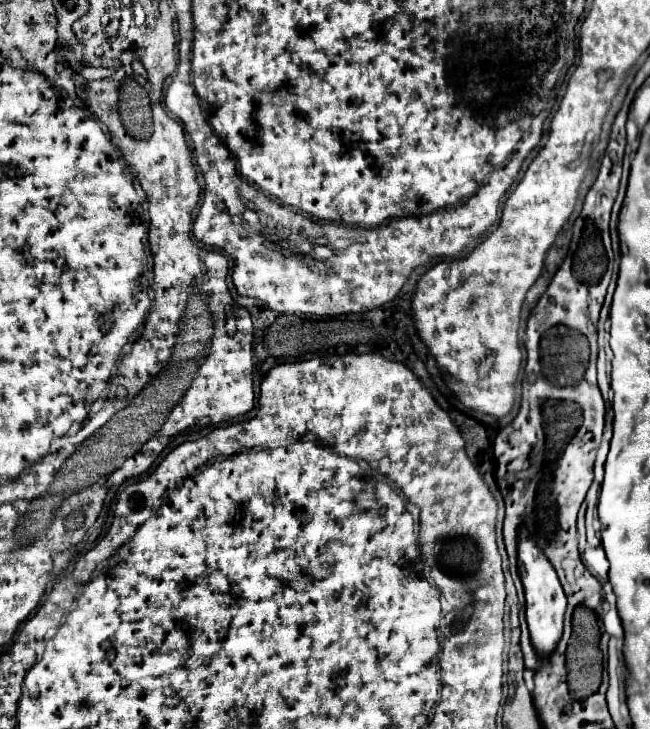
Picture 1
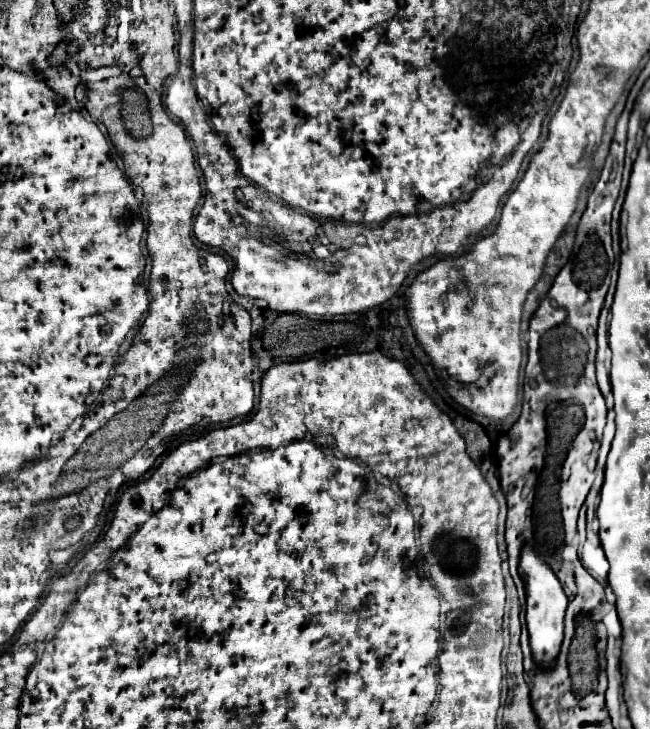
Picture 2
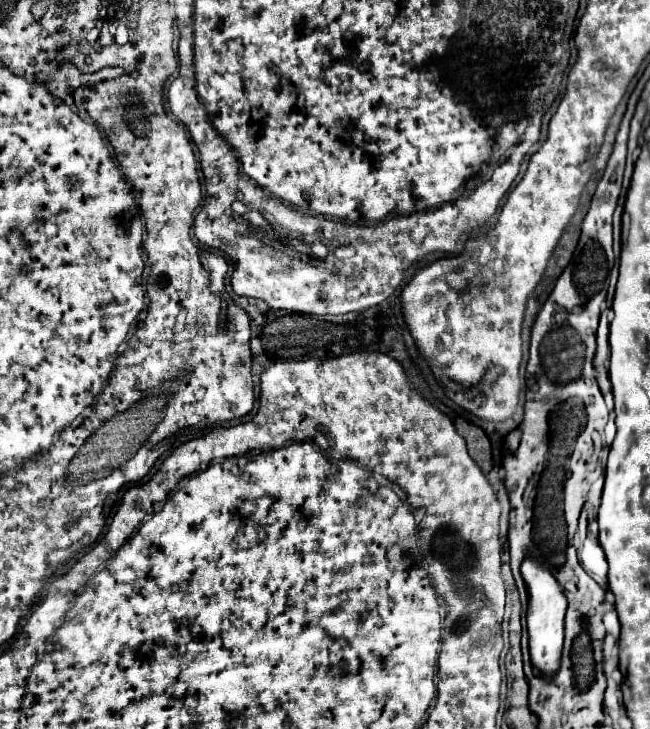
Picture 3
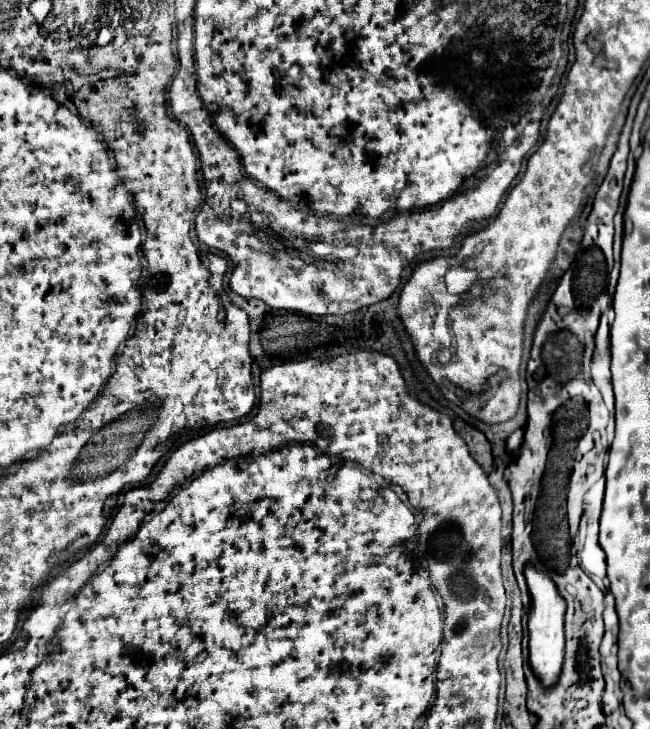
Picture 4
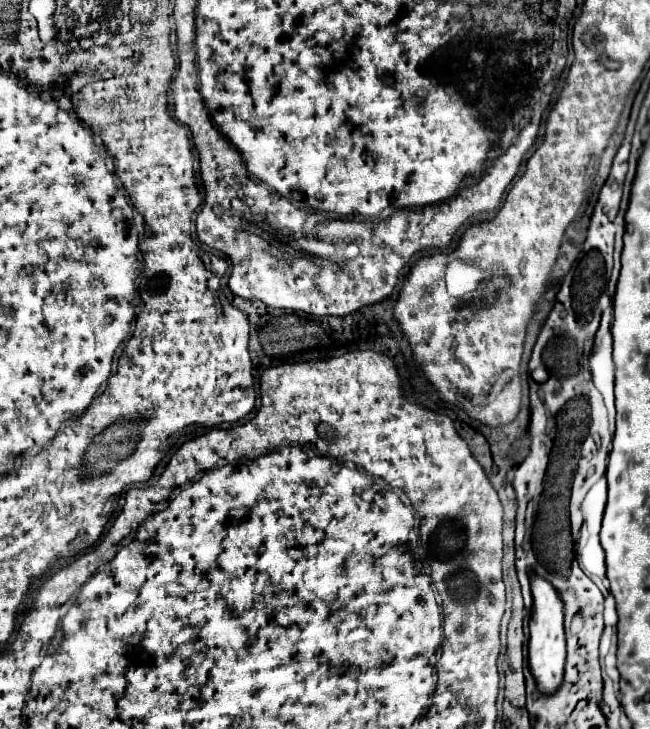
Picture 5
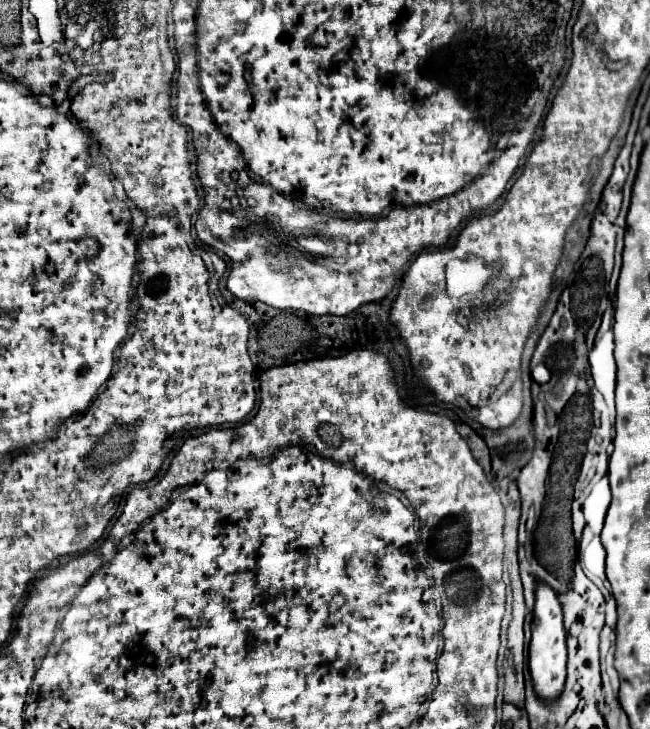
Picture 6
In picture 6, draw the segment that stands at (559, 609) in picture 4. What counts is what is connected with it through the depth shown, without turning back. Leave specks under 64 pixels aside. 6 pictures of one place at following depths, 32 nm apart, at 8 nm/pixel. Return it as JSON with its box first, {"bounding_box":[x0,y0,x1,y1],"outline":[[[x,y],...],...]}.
{"bounding_box":[528,580,566,698],"outline":[[[536,580],[536,604],[530,628],[532,640],[528,646],[528,666],[534,690],[542,698],[556,698],[560,696],[566,680],[566,630],[562,624],[562,604],[556,592],[544,580]]]}

